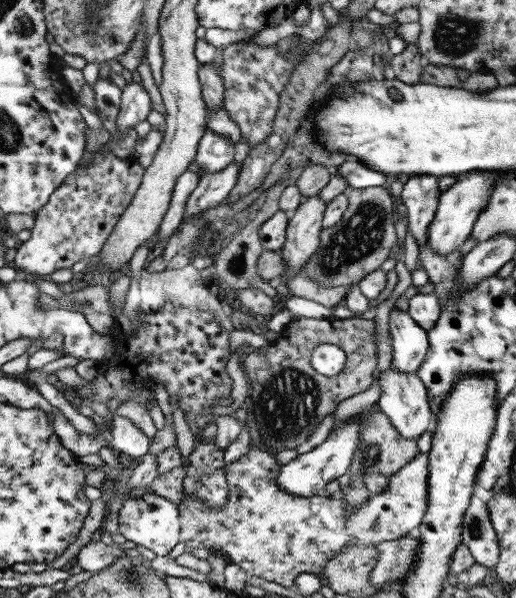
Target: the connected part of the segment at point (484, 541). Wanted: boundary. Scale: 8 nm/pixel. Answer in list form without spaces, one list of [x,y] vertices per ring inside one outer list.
[[[472,495],[462,524],[462,542],[468,547],[475,562],[495,570],[500,560],[500,543],[493,529],[487,502]]]

